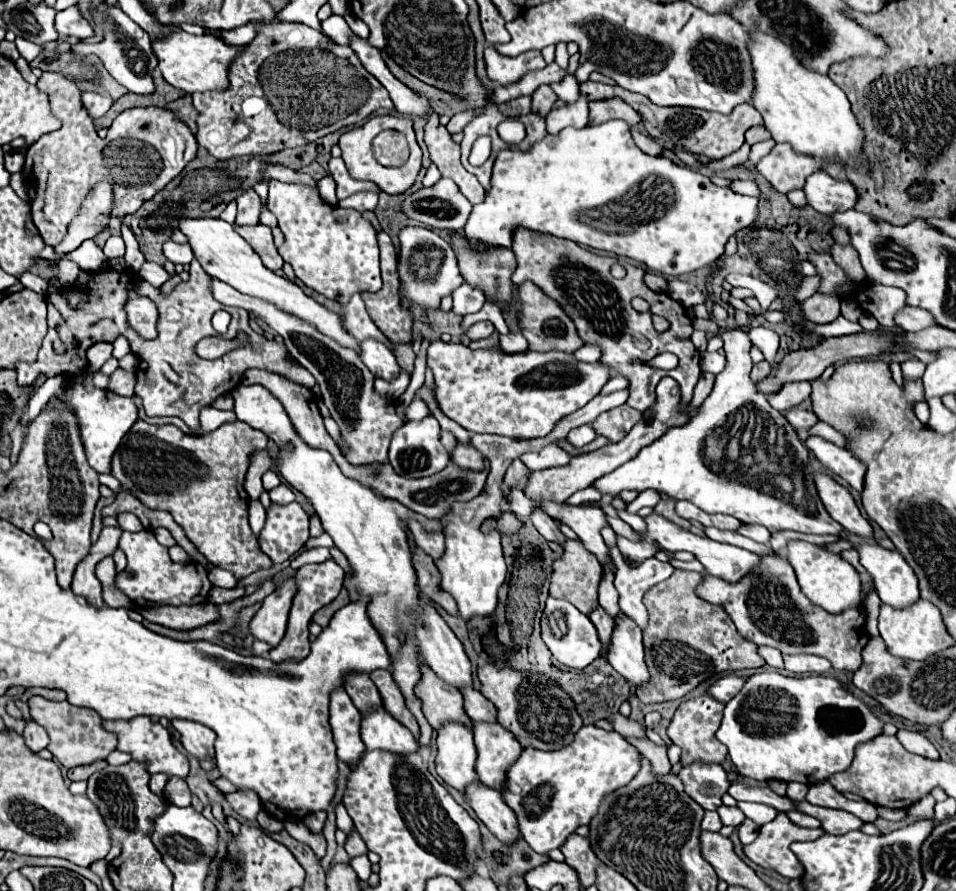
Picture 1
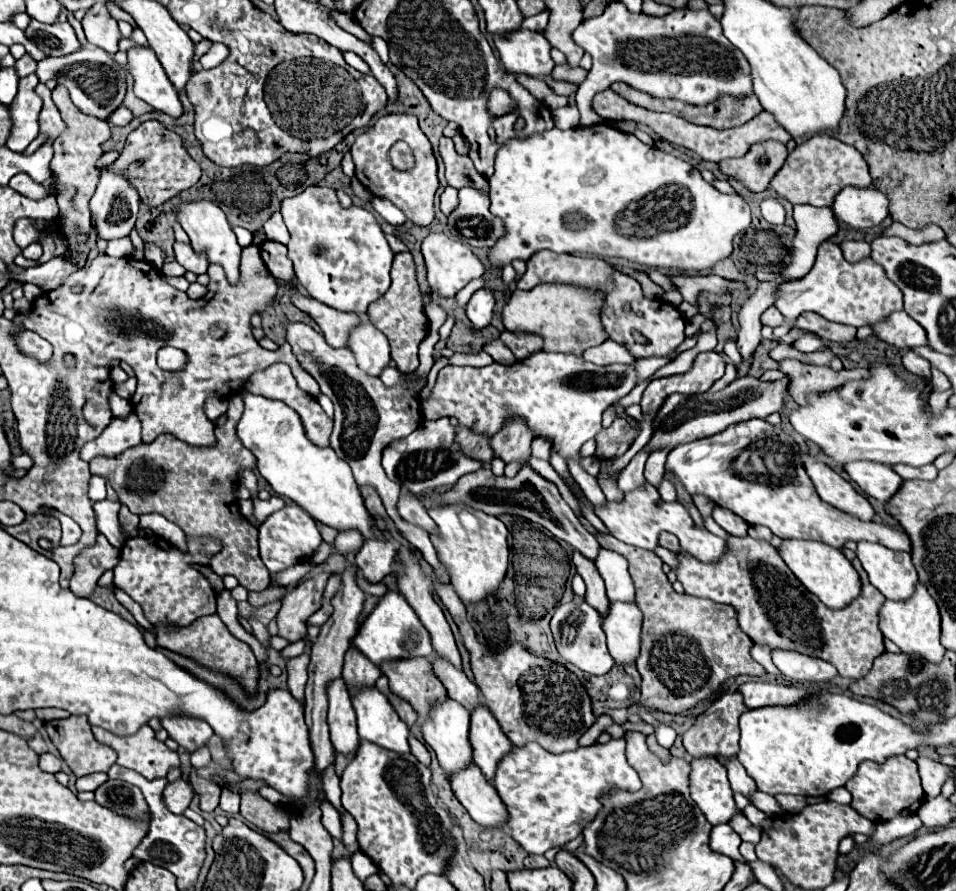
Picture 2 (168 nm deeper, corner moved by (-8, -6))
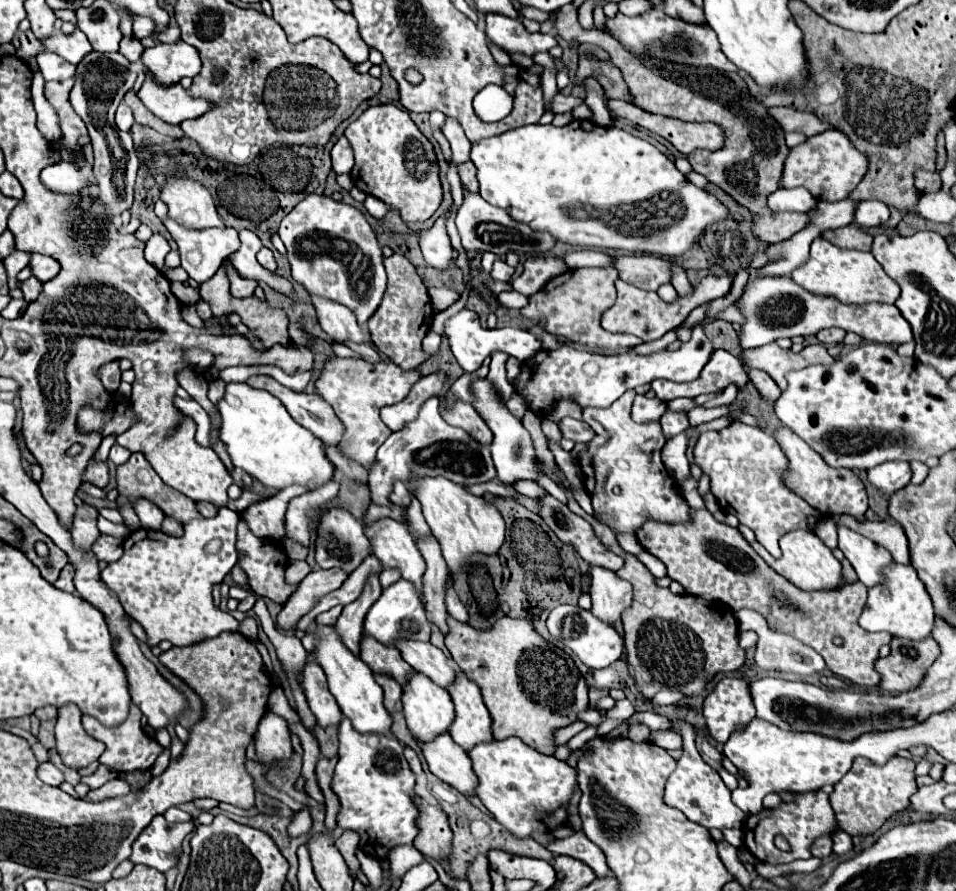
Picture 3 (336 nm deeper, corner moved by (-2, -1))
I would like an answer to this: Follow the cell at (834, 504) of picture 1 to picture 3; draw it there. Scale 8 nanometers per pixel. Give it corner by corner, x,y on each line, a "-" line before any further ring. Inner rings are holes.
779,425
773,433
775,441
779,443
783,455
787,457
787,469
783,473
785,487
789,487
795,495
805,499
813,509
817,509
821,515
865,515
867,511
867,493
863,487
863,481
851,471
851,469
833,469
811,451
807,443
803,443
789,427

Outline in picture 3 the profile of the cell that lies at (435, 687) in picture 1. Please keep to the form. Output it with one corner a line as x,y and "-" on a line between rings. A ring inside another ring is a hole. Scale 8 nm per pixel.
363,635
359,641
359,657
371,667
371,671
389,673
401,685
411,673
411,667
403,661
403,657
393,645
383,645
377,639
371,639
369,635

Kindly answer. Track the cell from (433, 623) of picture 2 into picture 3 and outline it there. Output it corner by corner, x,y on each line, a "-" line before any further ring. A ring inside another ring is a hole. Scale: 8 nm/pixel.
379,519
363,525
363,531
381,565
397,569
403,579
415,583
417,591
421,591
423,557
419,555
409,529
395,519

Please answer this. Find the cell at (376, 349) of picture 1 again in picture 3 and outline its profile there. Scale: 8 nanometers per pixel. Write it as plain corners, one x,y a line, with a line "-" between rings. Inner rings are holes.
311,295
311,303
315,307
321,329
335,341
345,341
345,339
351,339
355,343
365,341
363,329
359,327
359,323
355,323
355,315
351,315
347,307
317,295

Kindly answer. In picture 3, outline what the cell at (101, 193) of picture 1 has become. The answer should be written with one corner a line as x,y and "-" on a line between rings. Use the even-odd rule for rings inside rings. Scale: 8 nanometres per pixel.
93,51
83,59
83,63
77,65
75,75
75,87
71,91
71,105
75,113
83,119
87,125
93,153
95,153
95,179
99,183
99,199
111,211
111,215
121,215
125,209
131,209
133,205
133,185
137,177
139,159
133,149
133,141
129,133
123,133
115,127
113,115
119,105
119,101
125,97
127,91
133,89
133,83
137,79
137,73
133,71
131,61
127,61
121,53
97,53

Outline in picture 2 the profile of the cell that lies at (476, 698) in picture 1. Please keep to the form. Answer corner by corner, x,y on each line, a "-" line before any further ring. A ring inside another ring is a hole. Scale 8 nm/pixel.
435,658
433,660
433,670
437,672
437,676
441,678
441,682
445,684
449,698
459,702
461,706
465,706
469,712
473,712
479,704
481,704
481,694
475,682
471,682
465,672
453,668
451,664
445,664
445,660

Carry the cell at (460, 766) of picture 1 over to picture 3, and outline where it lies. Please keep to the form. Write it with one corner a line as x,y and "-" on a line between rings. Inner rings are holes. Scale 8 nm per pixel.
411,671
407,677
407,683
403,685
403,715
415,739
431,741
435,735
447,733
447,727
451,725
451,719
453,719
453,703
451,703
451,697
447,695
447,689
435,685
423,673

